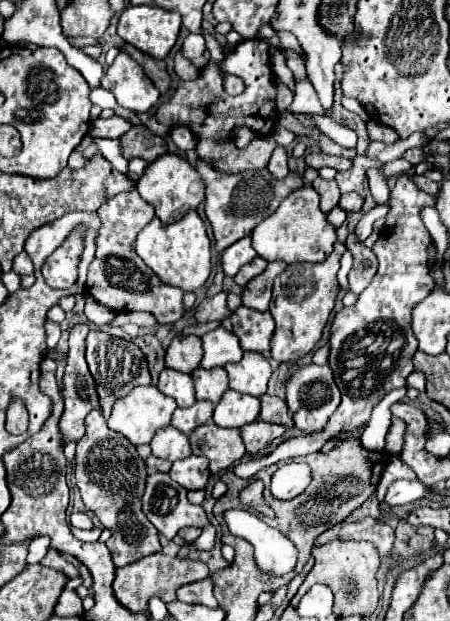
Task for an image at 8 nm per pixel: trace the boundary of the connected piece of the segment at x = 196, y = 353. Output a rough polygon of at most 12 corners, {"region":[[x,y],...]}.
{"region":[[196,335],[174,337],[166,367],[192,373],[202,359]]}

